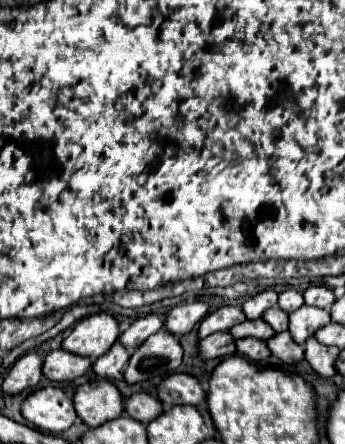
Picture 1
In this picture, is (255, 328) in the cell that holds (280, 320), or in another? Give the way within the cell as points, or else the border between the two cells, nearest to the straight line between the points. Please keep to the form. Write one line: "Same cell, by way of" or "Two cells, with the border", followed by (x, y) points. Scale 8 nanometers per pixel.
Two cells, with the border (262, 319), (266, 320), (267, 324), (269, 324), (269, 326), (271, 326), (271, 328), (273, 328), (273, 330), (275, 330), (276, 333)

